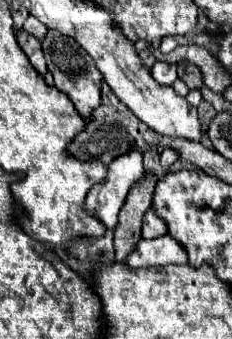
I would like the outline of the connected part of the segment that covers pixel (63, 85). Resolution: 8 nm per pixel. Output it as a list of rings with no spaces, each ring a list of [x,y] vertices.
[[[28,16],[28,20],[24,22],[24,30],[32,36],[36,36],[38,40],[42,40],[42,36],[46,36],[42,40],[42,50],[44,50],[44,56],[46,56],[46,64],[48,64],[48,70],[52,72],[54,76],[54,84],[58,90],[66,92],[72,100],[72,104],[76,106],[78,114],[84,118],[84,120],[92,120],[92,112],[98,108],[100,104],[100,80],[102,80],[102,74],[98,72],[94,60],[90,60],[90,54],[86,50],[82,50],[82,46],[70,38],[70,36],[64,36],[56,30],[48,30],[40,20],[34,20],[34,16]]]

